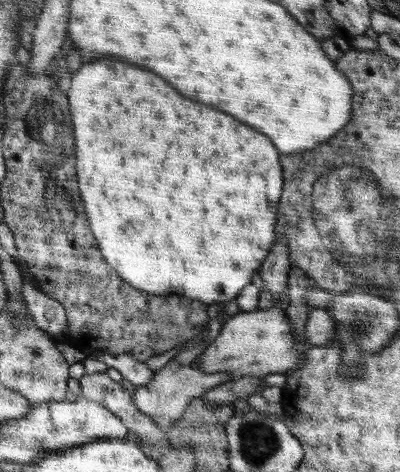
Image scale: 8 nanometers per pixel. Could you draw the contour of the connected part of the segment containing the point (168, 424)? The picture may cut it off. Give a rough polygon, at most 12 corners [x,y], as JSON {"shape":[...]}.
{"shape":[[170,361],[136,387],[140,413],[166,433],[193,398],[236,377]]}

